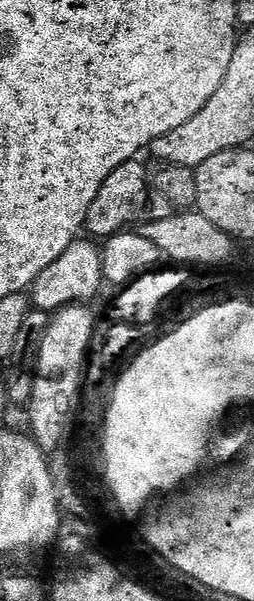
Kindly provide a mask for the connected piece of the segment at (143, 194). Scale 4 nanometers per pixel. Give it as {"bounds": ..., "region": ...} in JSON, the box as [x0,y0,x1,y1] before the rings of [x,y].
{"bounds":[86,160,173,240],"region":[[[139,160],[123,162],[101,184],[97,192],[97,197],[93,199],[93,204],[89,204],[87,213],[86,233],[92,239],[106,240],[114,234],[122,234],[128,228],[138,228],[144,222],[153,220],[165,220],[173,212],[173,207],[161,192],[155,190],[155,183],[152,175],[147,174],[145,167]]]}

